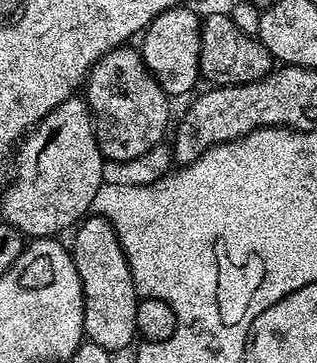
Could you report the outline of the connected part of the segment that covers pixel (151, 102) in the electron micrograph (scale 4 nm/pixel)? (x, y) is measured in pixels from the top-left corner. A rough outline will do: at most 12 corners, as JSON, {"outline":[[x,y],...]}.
{"outline":[[113,48],[85,101],[108,163],[145,157],[172,99],[142,49]]}

